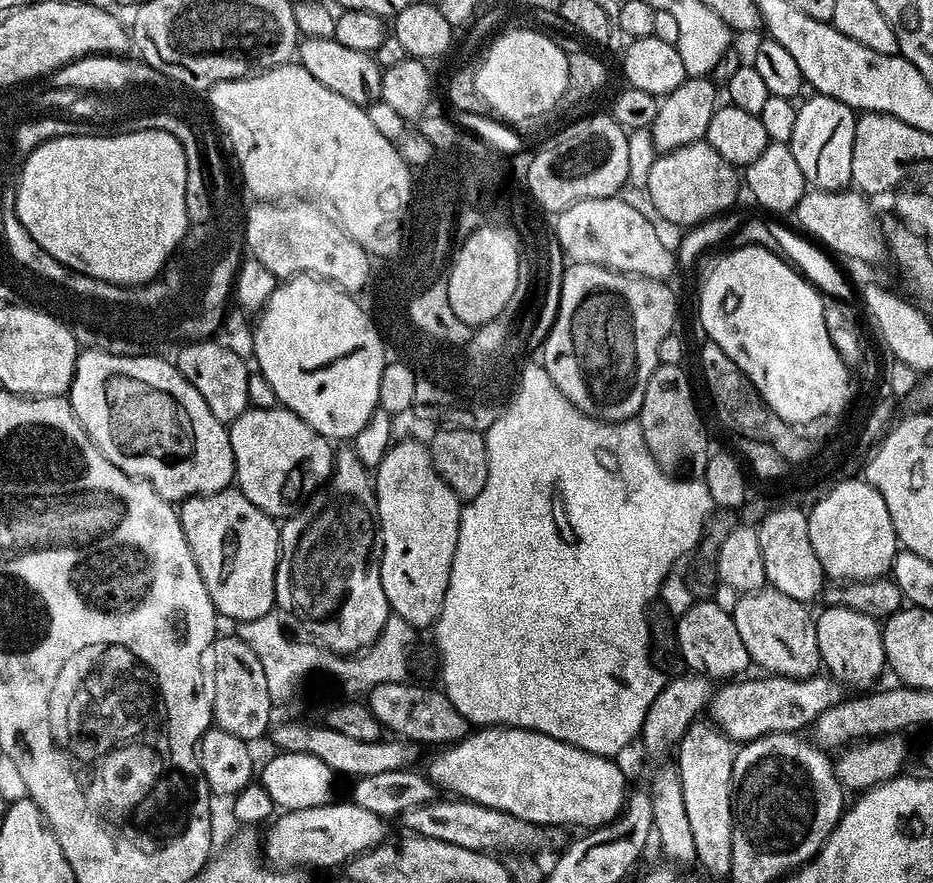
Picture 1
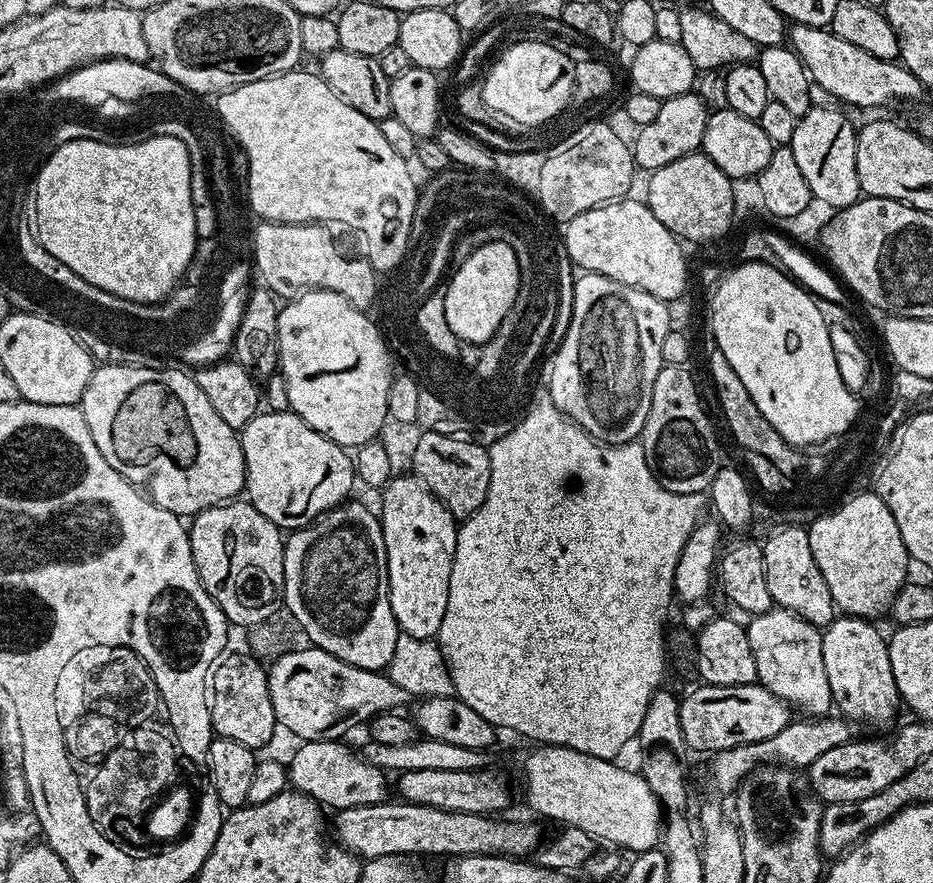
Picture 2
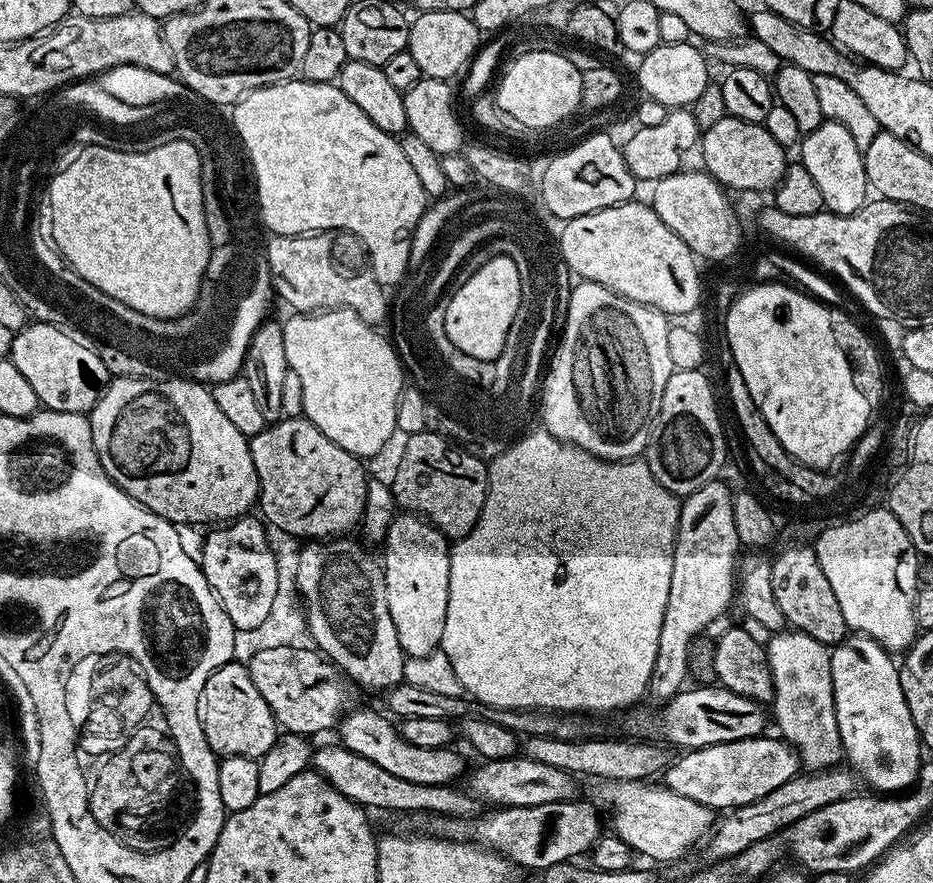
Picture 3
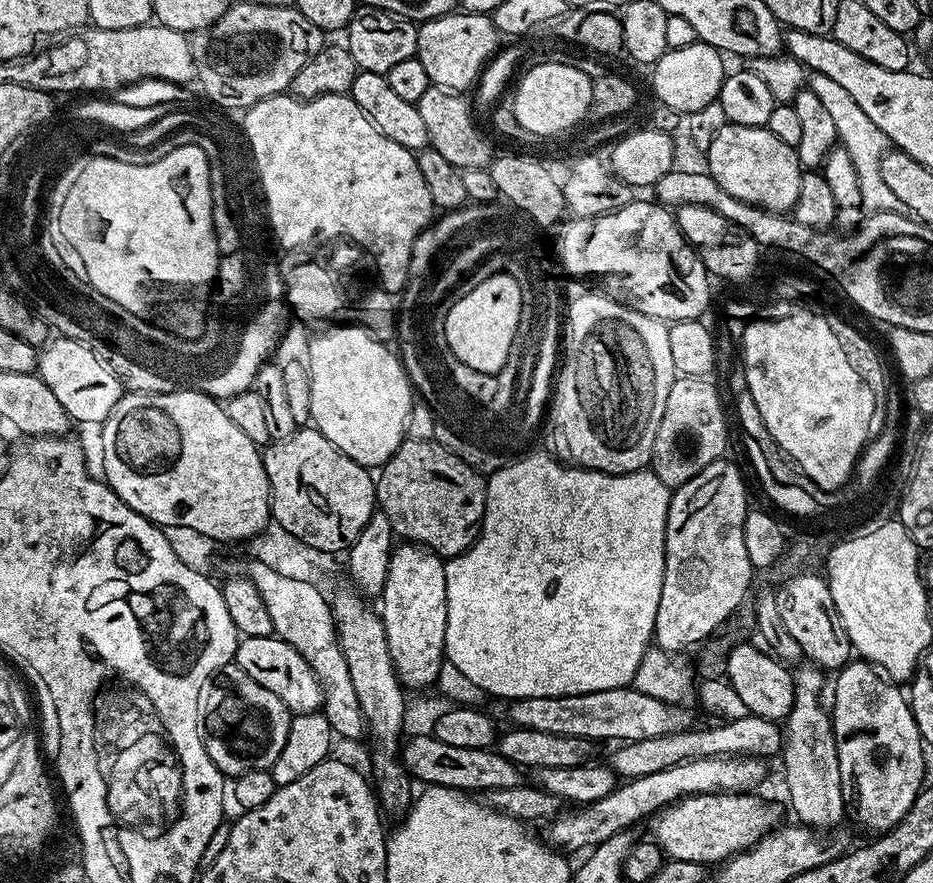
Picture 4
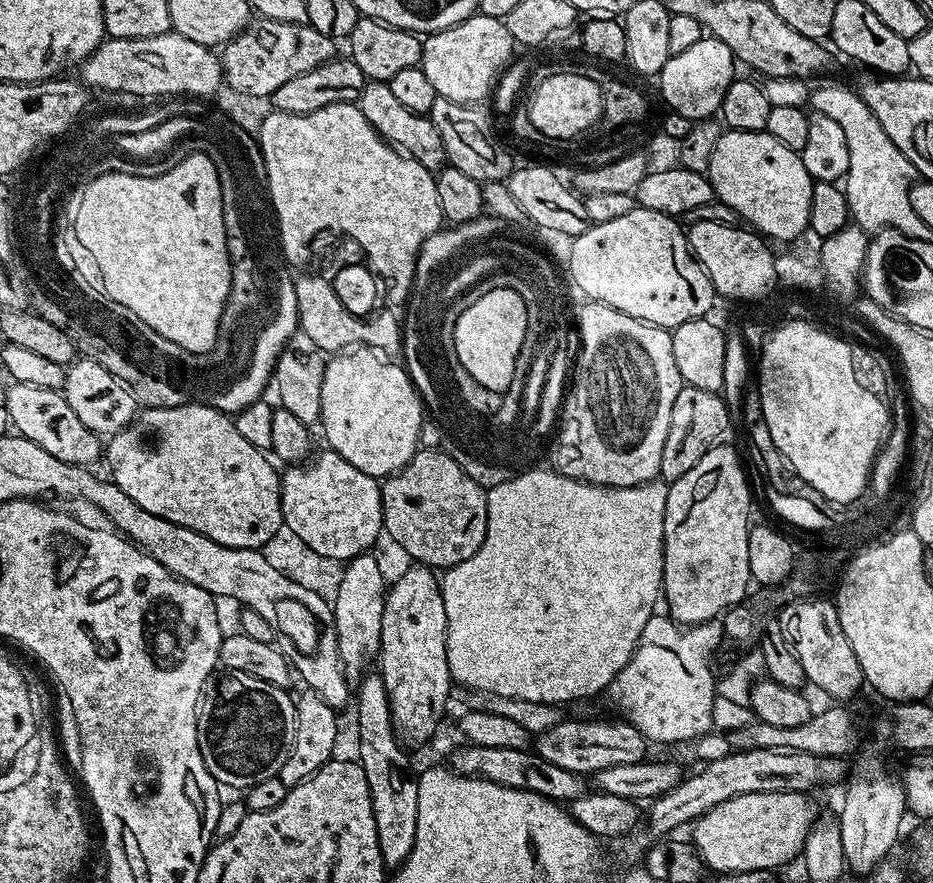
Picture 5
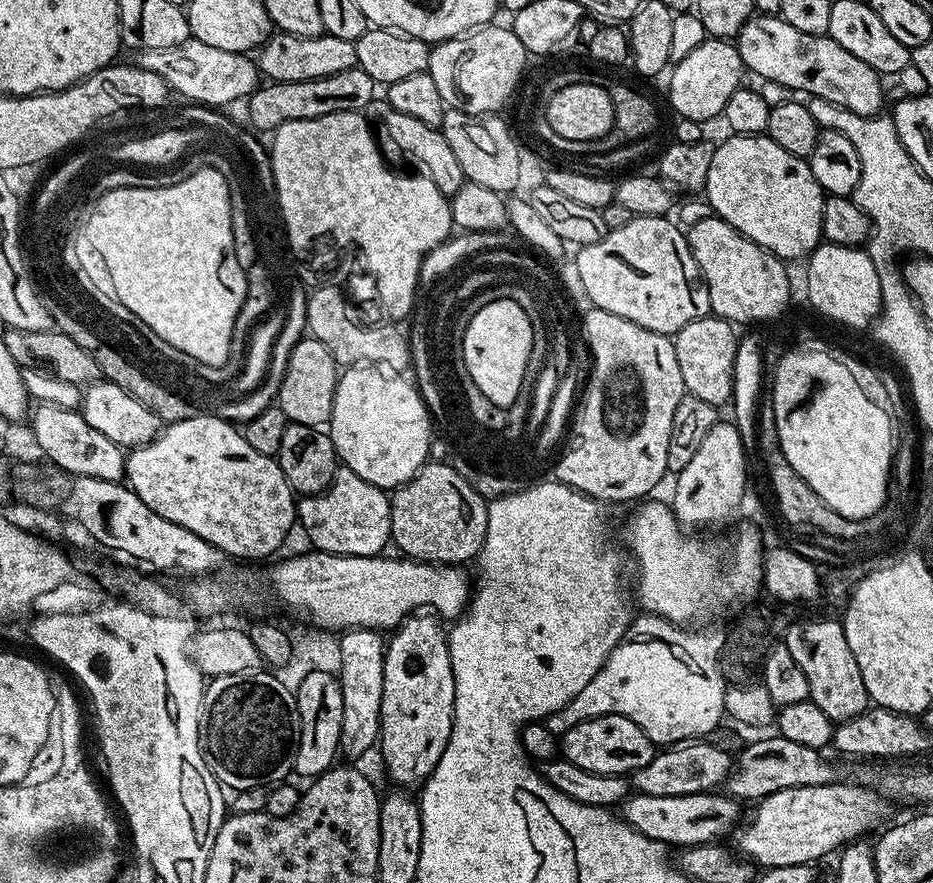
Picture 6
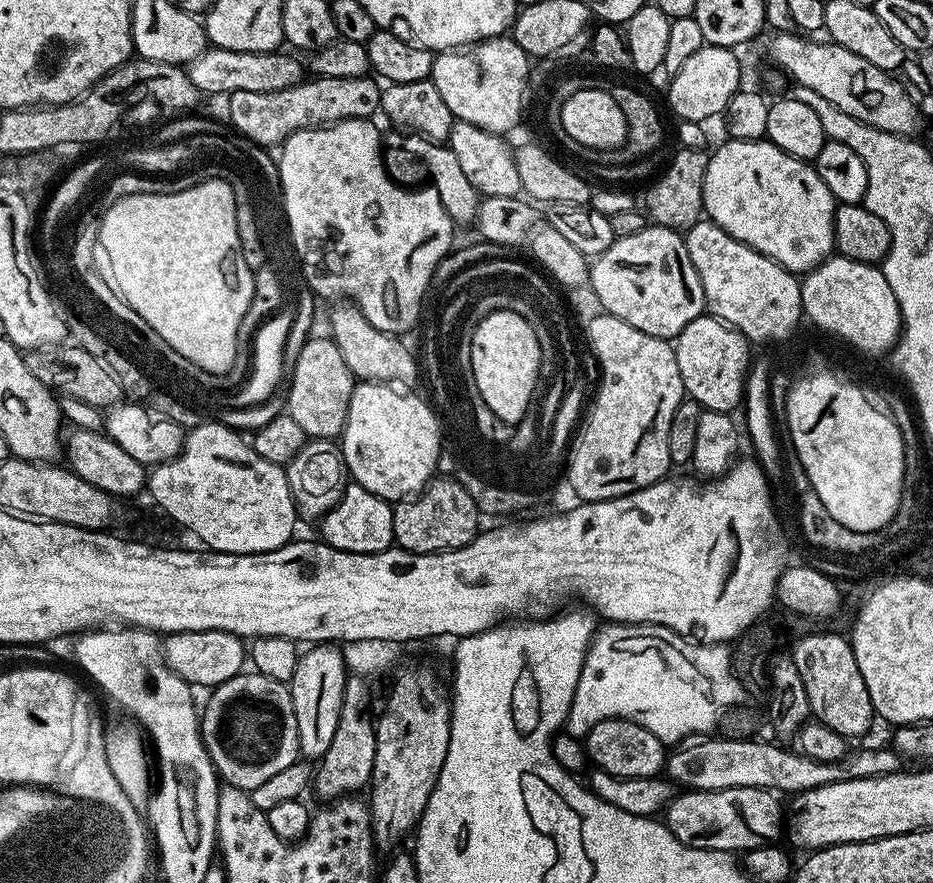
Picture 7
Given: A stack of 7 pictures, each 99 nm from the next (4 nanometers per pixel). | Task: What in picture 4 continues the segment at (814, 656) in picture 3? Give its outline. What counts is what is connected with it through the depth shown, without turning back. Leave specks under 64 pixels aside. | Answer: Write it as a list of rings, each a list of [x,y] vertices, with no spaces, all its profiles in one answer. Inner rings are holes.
[[[804,662],[792,672],[794,686],[794,706],[790,710],[788,719],[783,721],[783,751],[784,784],[788,787],[788,800],[796,811],[795,819],[805,828],[825,830],[836,828],[846,816],[844,799],[842,798],[842,778],[838,766],[838,750],[836,736],[832,733],[831,715],[820,705],[820,691],[824,688],[825,673],[811,662]]]

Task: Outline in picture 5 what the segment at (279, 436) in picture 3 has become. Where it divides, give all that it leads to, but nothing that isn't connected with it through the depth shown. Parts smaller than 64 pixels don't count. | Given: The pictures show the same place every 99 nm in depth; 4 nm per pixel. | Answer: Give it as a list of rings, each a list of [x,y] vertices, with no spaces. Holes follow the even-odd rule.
[[[324,450],[324,453],[318,456],[309,459],[303,466],[289,467],[283,473],[280,482],[280,501],[284,527],[293,531],[306,546],[324,556],[325,559],[347,562],[369,551],[373,547],[371,544],[384,532],[384,515],[380,497],[382,484],[377,477],[362,474],[358,466],[350,466],[350,462],[346,462],[346,458],[342,458],[337,452]]]

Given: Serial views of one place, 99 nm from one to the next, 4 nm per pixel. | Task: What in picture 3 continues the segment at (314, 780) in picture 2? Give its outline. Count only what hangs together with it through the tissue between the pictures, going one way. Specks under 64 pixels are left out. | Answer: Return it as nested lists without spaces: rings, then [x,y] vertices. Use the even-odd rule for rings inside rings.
[[[317,747],[312,754],[311,767],[322,778],[331,782],[346,798],[365,810],[381,808],[384,812],[420,812],[419,814],[435,814],[437,816],[463,816],[475,818],[481,815],[482,802],[472,796],[463,787],[456,784],[439,784],[426,786],[422,782],[406,782],[406,778],[394,778],[382,766],[370,762],[370,758],[362,758],[348,748]]]

